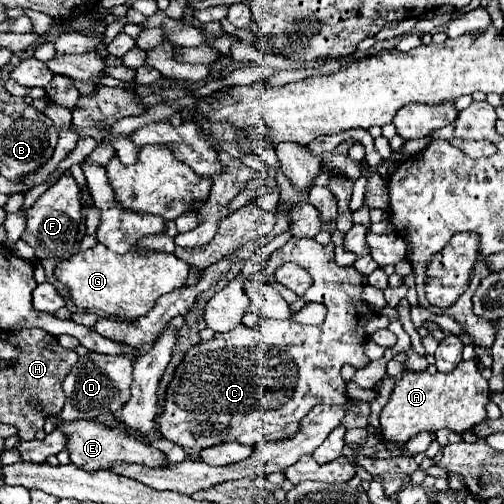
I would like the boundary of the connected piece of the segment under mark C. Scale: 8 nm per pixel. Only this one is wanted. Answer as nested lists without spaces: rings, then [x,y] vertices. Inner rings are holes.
[[[289,239],[281,249],[269,255],[263,273],[267,281],[279,291],[279,295],[289,303],[291,311],[301,311],[307,303],[323,303],[327,307],[327,317],[317,327],[305,327],[293,319],[273,321],[263,319],[257,329],[249,327],[235,327],[229,333],[215,335],[207,343],[199,343],[191,347],[177,367],[173,381],[167,389],[165,411],[157,417],[159,431],[165,439],[181,445],[187,451],[201,451],[205,447],[213,447],[219,443],[237,441],[241,445],[259,445],[265,441],[281,441],[297,433],[301,419],[319,403],[327,405],[345,405],[345,381],[341,377],[341,367],[345,363],[361,369],[369,363],[363,349],[367,343],[367,321],[375,315],[371,307],[367,307],[361,299],[361,291],[365,287],[363,275],[359,275],[353,267],[337,267],[333,259],[333,243],[319,245],[315,239]],[[283,263],[297,263],[309,271],[313,277],[313,287],[305,291],[305,295],[295,295],[287,287],[279,285],[273,277],[275,269]]]

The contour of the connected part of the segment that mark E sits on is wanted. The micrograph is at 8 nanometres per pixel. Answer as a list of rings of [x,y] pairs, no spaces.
[[[75,419],[75,421],[57,421],[57,429],[61,429],[67,437],[67,445],[65,449],[69,451],[71,455],[71,463],[75,463],[77,467],[85,469],[85,471],[101,471],[101,469],[109,469],[113,463],[119,463],[119,461],[127,461],[127,463],[143,463],[147,467],[161,467],[161,465],[167,465],[165,461],[165,455],[151,447],[151,445],[145,445],[129,435],[121,435],[119,431],[109,431],[109,427],[101,427],[99,423],[95,421],[87,421],[87,419]]]

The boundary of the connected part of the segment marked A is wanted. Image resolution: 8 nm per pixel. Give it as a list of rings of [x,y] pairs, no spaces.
[[[473,359],[461,361],[451,373],[437,373],[437,375],[429,375],[427,371],[409,373],[395,381],[391,397],[379,415],[381,433],[387,441],[395,443],[407,443],[413,435],[421,431],[435,433],[443,427],[455,433],[463,433],[487,417],[485,413],[487,403],[489,403],[489,387],[487,381],[481,377],[477,361]]]

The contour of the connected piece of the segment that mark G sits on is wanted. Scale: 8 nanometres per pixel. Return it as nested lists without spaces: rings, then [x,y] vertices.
[[[101,243],[89,251],[79,251],[71,255],[67,261],[61,261],[55,267],[55,277],[69,289],[71,301],[75,303],[77,309],[127,321],[147,315],[161,295],[167,295],[169,291],[183,287],[187,275],[189,265],[177,259],[175,255],[165,253],[137,255],[137,251],[117,255]]]

